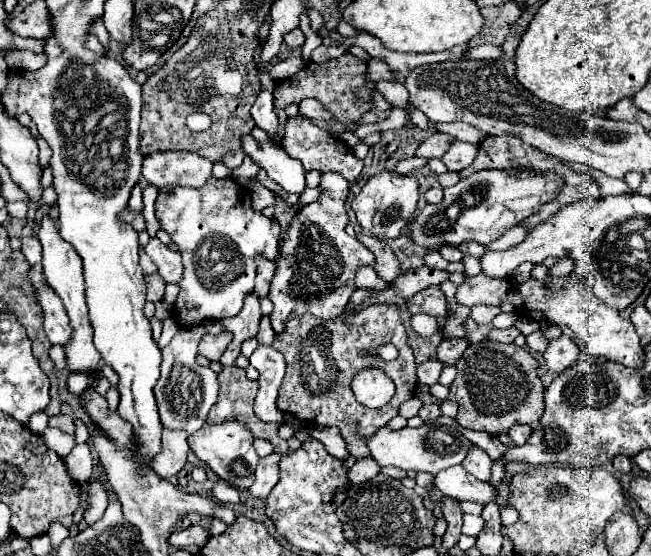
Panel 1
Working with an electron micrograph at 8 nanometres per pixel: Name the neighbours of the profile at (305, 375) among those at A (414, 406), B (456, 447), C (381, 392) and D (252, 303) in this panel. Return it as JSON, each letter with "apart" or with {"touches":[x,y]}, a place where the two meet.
{"A":{"touches":[403,402]},"B":{"touches":[368,437]},"C":{"touches":[385,374]},"D":"apart"}

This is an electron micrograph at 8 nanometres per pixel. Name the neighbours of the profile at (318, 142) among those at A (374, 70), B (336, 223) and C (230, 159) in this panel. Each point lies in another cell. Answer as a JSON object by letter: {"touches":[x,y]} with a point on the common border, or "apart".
{"A":"apart","B":{"touches":[339,174]},"C":"apart"}

